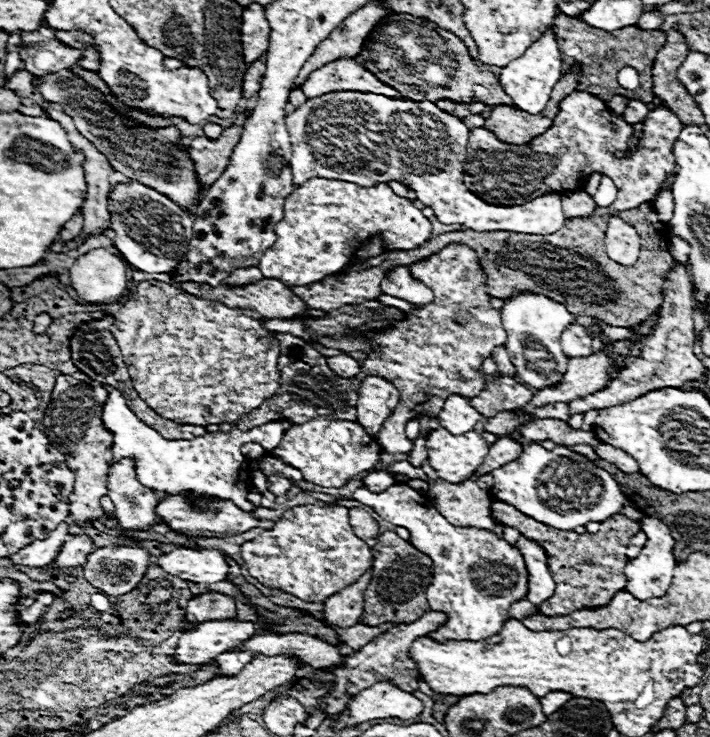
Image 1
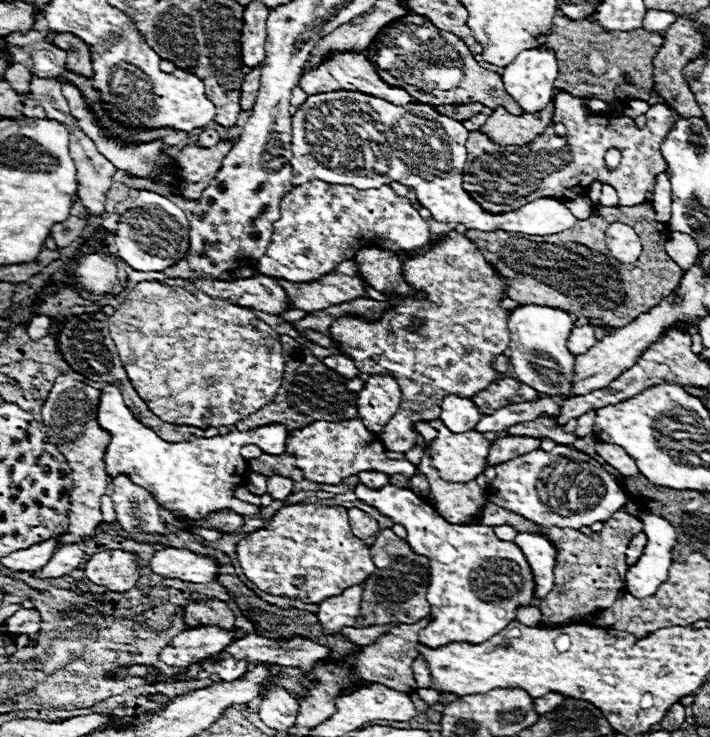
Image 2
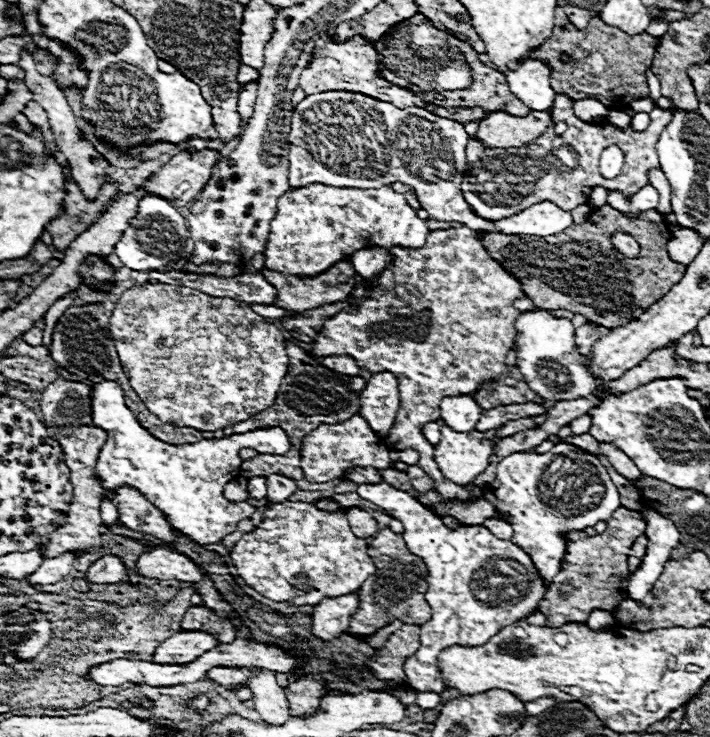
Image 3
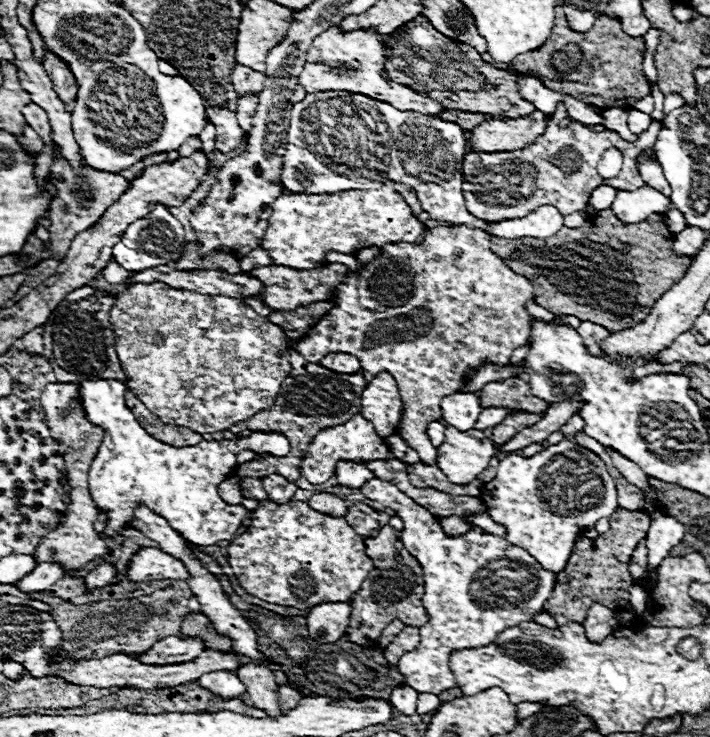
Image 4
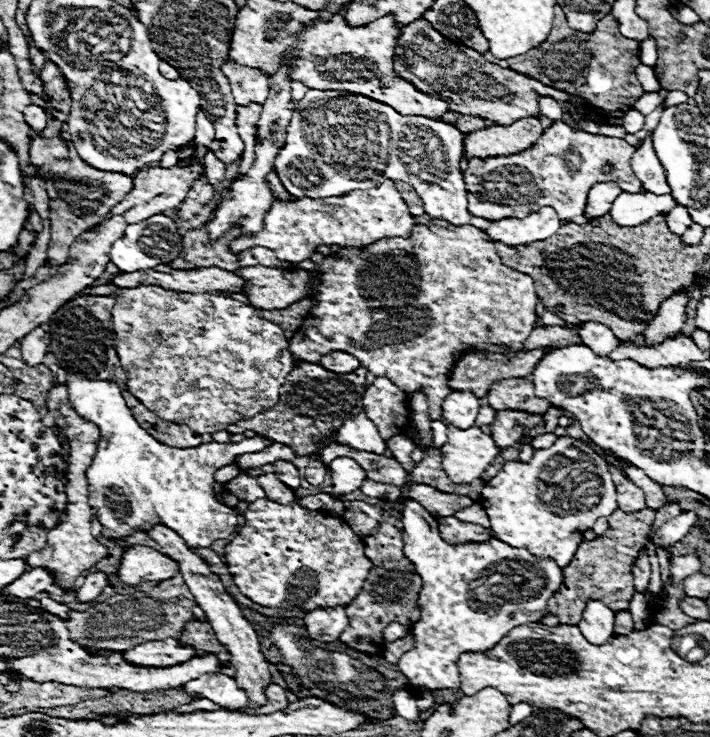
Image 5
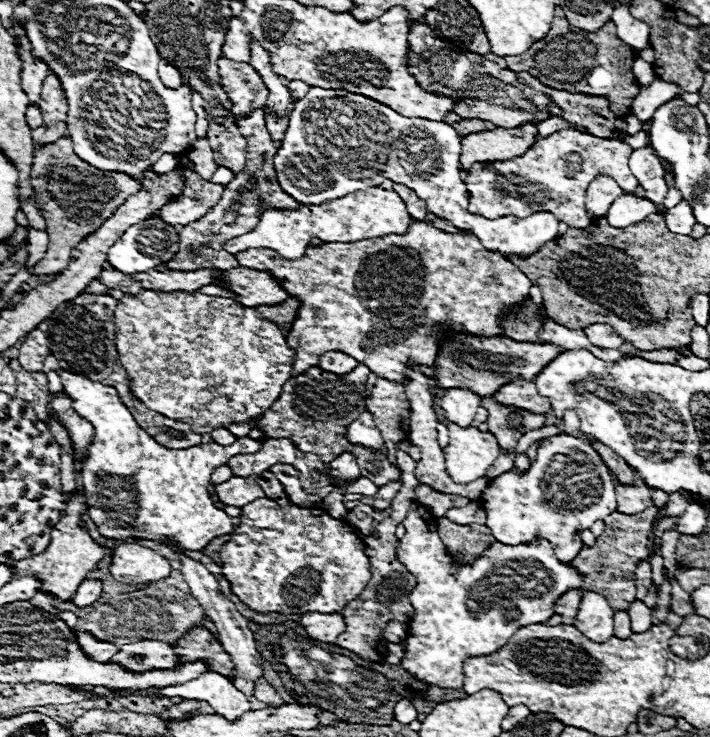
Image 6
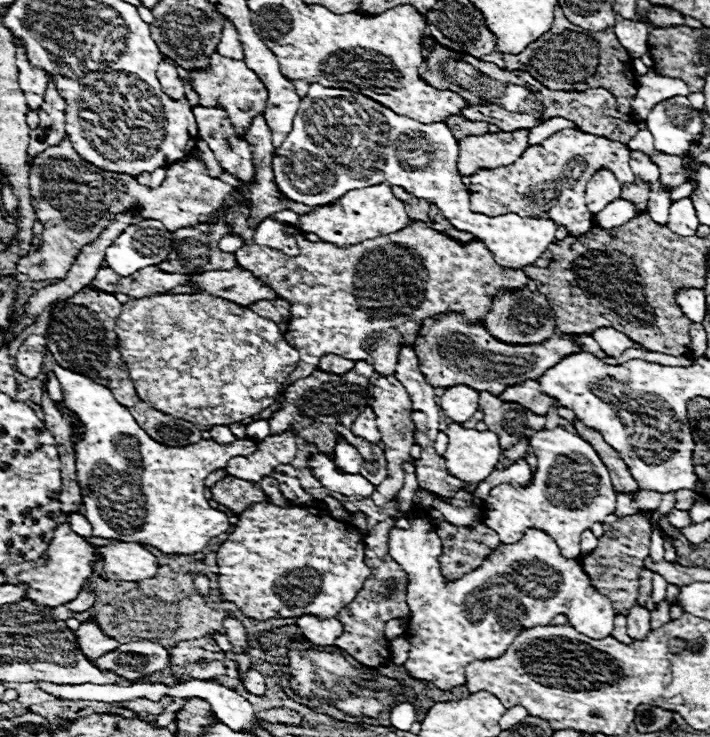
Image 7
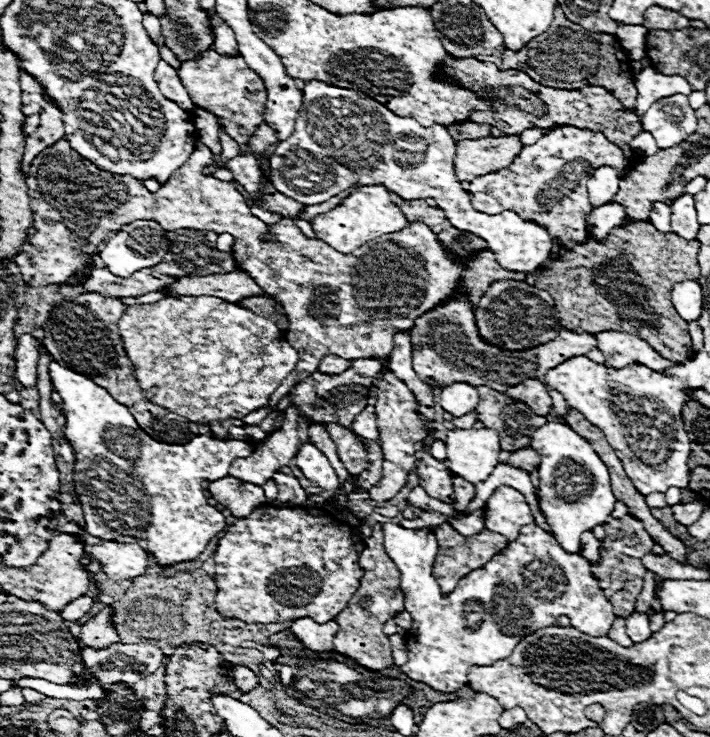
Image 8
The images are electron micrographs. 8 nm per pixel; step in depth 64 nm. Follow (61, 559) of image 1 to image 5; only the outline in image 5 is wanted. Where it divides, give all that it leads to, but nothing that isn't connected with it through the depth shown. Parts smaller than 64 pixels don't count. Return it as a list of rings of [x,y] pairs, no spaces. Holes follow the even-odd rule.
[[[28,570],[16,582],[4,588],[4,594],[18,596],[18,598],[34,598],[38,592],[46,592],[48,586],[54,584],[54,576],[48,570]]]

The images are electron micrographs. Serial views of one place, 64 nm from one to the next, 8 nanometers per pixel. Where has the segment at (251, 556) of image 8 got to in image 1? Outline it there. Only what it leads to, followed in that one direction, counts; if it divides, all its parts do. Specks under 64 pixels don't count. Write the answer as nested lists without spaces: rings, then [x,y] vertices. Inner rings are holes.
[[[308,504],[308,506],[296,506],[288,510],[274,524],[272,530],[264,530],[262,536],[258,536],[256,540],[242,544],[242,558],[250,576],[258,578],[264,586],[284,590],[304,602],[324,602],[328,596],[356,582],[372,566],[370,546],[354,534],[348,522],[348,508],[338,506],[338,504],[332,504],[332,506]]]

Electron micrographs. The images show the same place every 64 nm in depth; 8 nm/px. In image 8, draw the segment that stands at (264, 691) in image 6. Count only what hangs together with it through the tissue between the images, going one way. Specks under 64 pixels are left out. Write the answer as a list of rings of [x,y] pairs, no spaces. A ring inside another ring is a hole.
[[[232,666],[232,678],[236,682],[236,686],[242,690],[242,692],[250,692],[254,688],[258,688],[258,676],[246,668],[246,666]]]

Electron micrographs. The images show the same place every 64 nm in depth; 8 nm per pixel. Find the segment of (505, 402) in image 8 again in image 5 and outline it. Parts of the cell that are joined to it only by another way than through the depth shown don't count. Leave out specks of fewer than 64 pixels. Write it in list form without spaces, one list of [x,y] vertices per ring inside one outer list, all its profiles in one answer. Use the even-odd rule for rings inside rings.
[[[500,410],[498,418],[490,424],[492,428],[492,438],[496,446],[500,448],[510,448],[514,446],[524,430],[530,430],[540,422],[540,414],[528,414],[522,410]]]

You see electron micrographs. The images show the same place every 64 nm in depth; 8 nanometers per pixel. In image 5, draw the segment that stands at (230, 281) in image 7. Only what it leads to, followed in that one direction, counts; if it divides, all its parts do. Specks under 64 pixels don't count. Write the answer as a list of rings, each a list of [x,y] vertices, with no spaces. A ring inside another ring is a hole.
[[[252,266],[236,270],[238,276],[250,282],[244,294],[250,298],[250,306],[264,310],[278,310],[310,298],[312,288],[308,284],[310,272],[306,270],[284,270],[284,268],[266,268]]]

